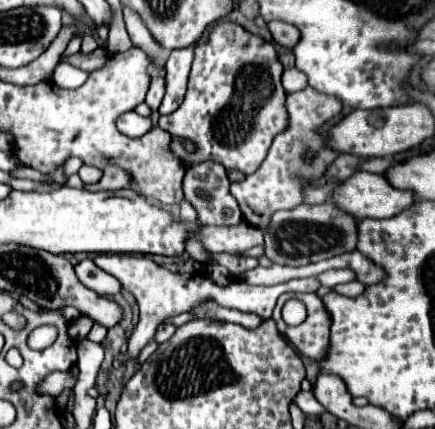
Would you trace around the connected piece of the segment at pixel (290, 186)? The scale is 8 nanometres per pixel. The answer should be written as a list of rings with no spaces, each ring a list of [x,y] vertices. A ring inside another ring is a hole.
[[[304,88],[300,92],[286,96],[286,112],[288,112],[288,126],[282,130],[262,162],[262,166],[244,178],[244,182],[232,184],[232,196],[236,198],[244,220],[256,228],[268,228],[270,218],[278,210],[292,210],[304,204],[304,190],[312,186],[318,178],[322,178],[330,164],[338,158],[338,152],[328,148],[324,136],[320,134],[322,124],[332,120],[342,110],[338,100],[330,96],[316,96],[312,88]]]

